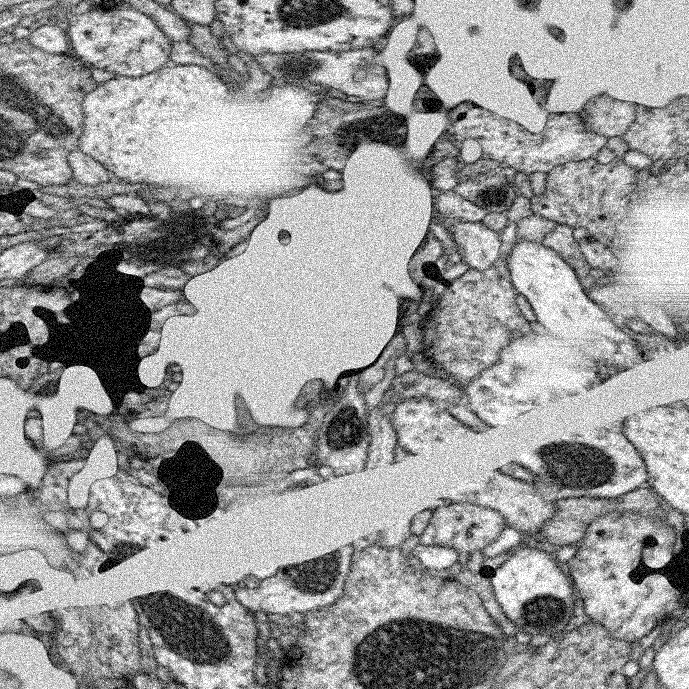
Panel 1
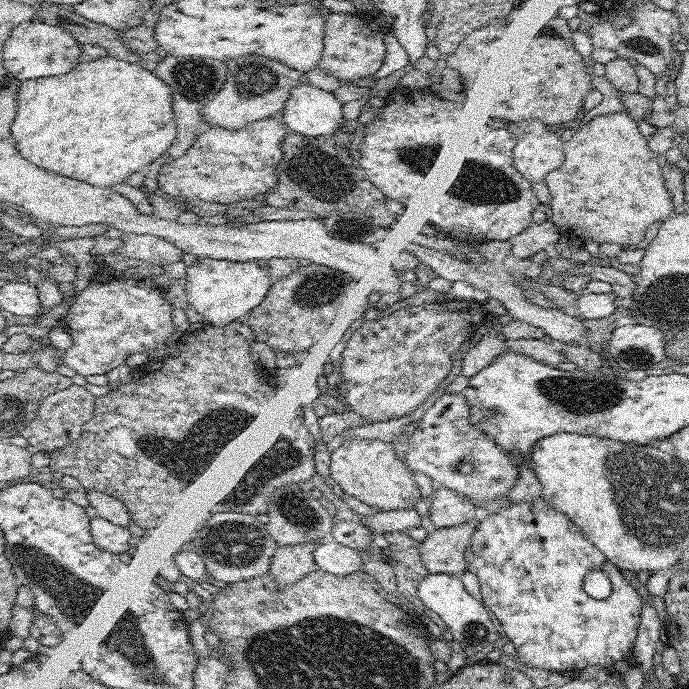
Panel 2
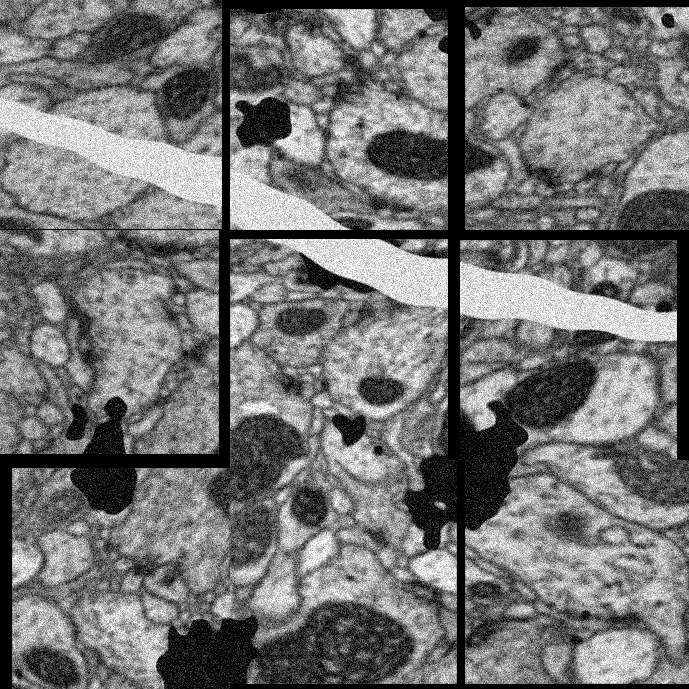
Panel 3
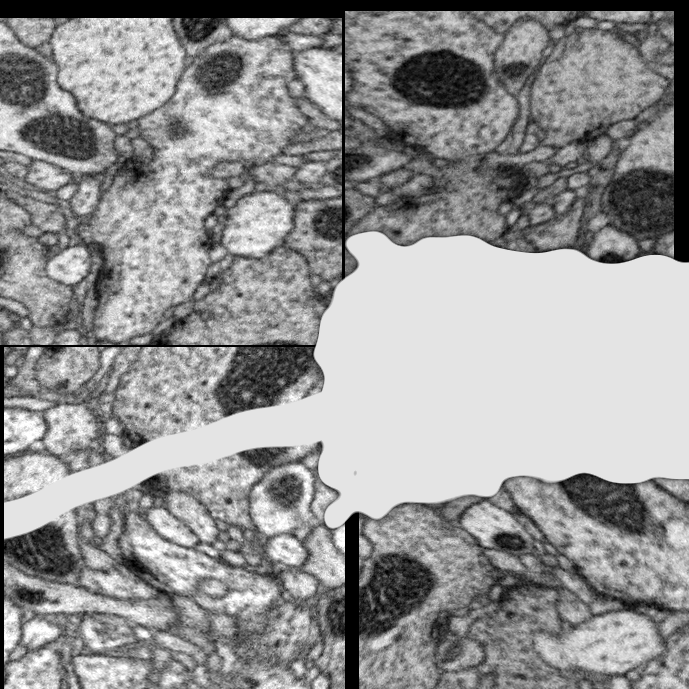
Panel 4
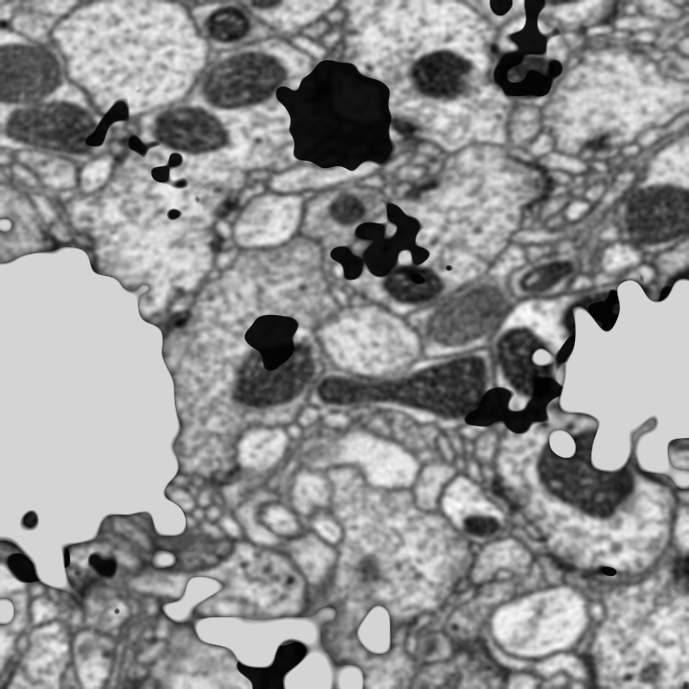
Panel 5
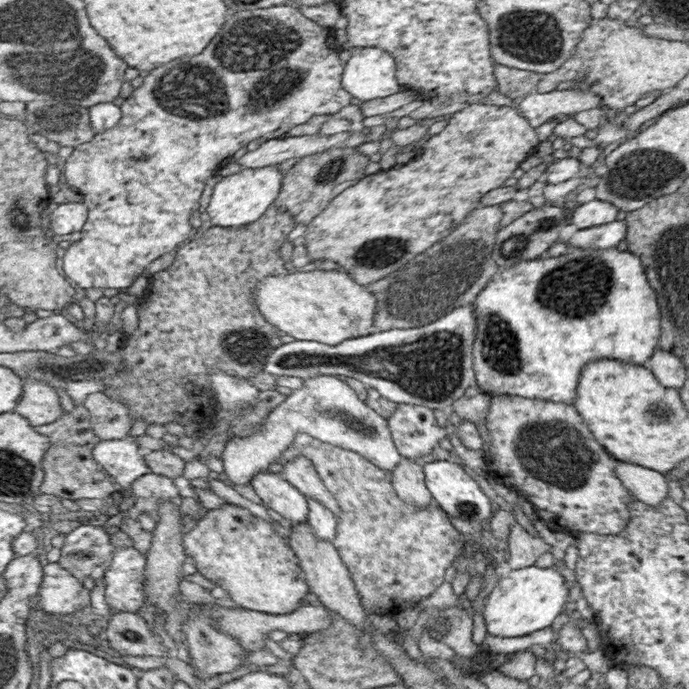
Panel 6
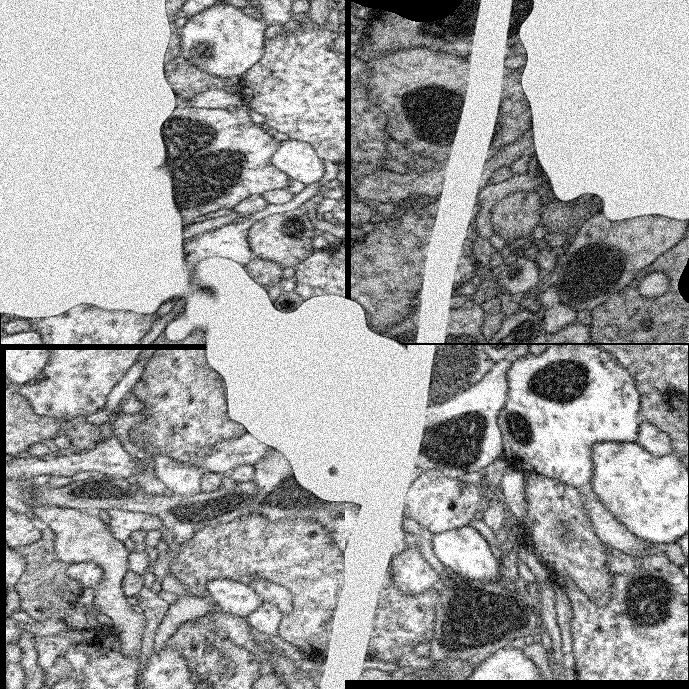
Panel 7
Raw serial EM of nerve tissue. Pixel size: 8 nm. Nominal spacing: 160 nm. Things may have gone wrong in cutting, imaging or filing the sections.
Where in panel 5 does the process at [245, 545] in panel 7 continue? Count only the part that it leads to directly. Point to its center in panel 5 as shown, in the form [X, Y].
[395, 562]

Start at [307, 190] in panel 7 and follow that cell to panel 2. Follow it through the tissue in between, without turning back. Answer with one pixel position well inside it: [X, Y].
[224, 293]

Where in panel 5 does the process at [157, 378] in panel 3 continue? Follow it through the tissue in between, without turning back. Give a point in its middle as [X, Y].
[152, 228]

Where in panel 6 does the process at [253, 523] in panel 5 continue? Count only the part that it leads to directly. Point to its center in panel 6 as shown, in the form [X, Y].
[330, 410]

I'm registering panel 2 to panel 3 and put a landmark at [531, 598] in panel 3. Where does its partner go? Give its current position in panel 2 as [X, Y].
[505, 644]

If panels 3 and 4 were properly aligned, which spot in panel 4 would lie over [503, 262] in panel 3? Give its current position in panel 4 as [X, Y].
[512, 220]

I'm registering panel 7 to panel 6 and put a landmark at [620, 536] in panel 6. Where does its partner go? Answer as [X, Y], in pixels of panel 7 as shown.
[625, 622]

